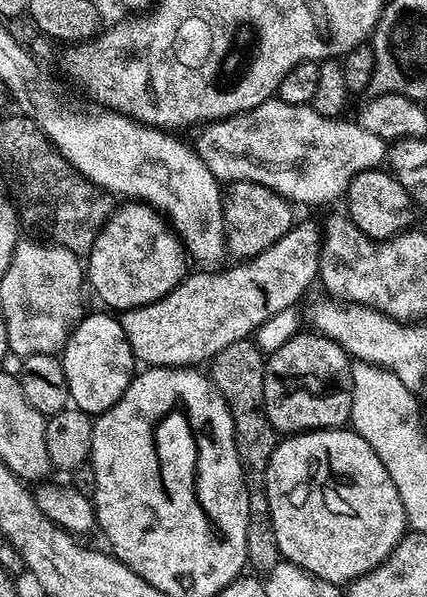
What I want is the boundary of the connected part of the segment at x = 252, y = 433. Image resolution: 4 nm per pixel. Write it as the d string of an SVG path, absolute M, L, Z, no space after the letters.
M253 339L237 340L232 346L224 346L220 354L209 361L208 375L214 381L216 390L224 398L230 408L230 417L234 423L234 441L238 447L238 457L242 474L249 485L248 498L248 534L246 535L246 563L251 573L265 578L276 569L282 560L280 550L276 546L276 530L272 526L272 518L268 510L268 498L262 487L266 483L268 462L276 450L280 433L270 424L265 413L264 378L266 360L264 352L254 345Z

